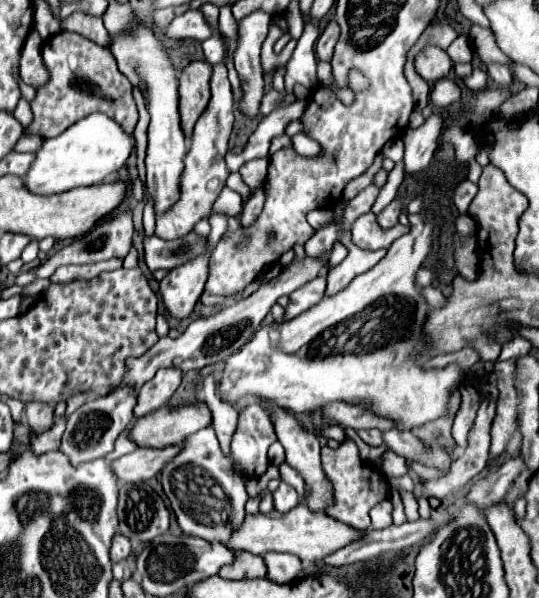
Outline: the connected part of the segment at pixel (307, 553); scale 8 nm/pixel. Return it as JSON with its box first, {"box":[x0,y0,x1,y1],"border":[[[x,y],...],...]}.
{"box":[226,506,368,562],"border":[[[298,506],[296,510],[290,510],[288,514],[280,514],[276,510],[268,514],[262,514],[262,512],[248,514],[244,520],[244,526],[236,530],[236,536],[232,536],[226,546],[232,550],[246,550],[260,556],[266,552],[290,552],[304,562],[318,562],[334,554],[336,550],[360,540],[366,532],[368,530],[356,530],[322,512],[312,512],[308,506]]]}

